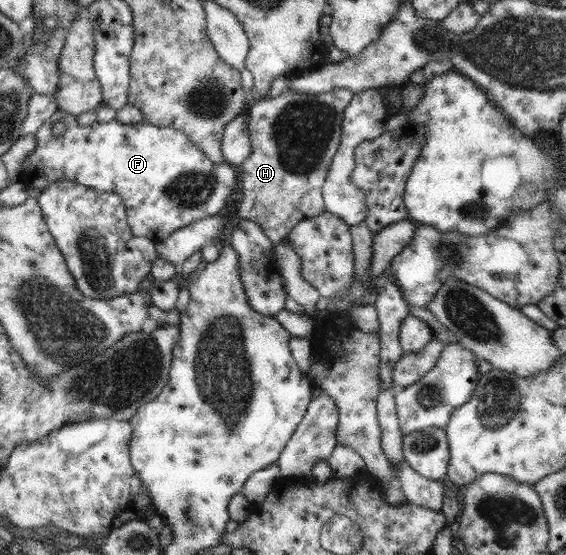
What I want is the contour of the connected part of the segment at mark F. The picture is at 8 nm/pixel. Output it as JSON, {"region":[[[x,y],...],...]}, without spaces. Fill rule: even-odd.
{"region":[[[60,109],[52,114],[34,134],[36,149],[28,154],[20,172],[20,182],[29,187],[36,179],[44,179],[45,187],[55,181],[75,181],[100,193],[115,193],[121,197],[126,210],[127,224],[138,237],[147,237],[154,242],[162,241],[177,229],[186,227],[208,215],[216,215],[230,197],[236,185],[237,171],[229,163],[214,163],[198,149],[185,133],[168,126],[157,126],[144,121],[124,124],[114,119],[106,123],[98,121],[80,126],[76,116]],[[62,121],[67,131],[62,136],[52,134],[51,125]]]}

